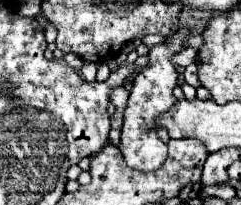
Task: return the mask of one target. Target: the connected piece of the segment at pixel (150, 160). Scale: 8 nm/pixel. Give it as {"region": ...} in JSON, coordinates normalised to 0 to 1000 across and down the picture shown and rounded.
{"region":[[[726,151],[710,171],[718,190],[693,220],[627,229],[627,259],[618,259],[627,307],[552,376],[552,424],[510,551],[510,620],[502,620],[502,678],[494,678],[494,737],[510,746],[544,824],[577,824],[602,844],[643,834],[693,776],[693,707],[651,668],[643,580],[734,502],[734,483],[718,473],[718,434],[734,415],[743,356],[734,356],[734,327],[710,307],[710,278],[759,239],[759,190],[784,171],[793,171],[784,151]]]}

